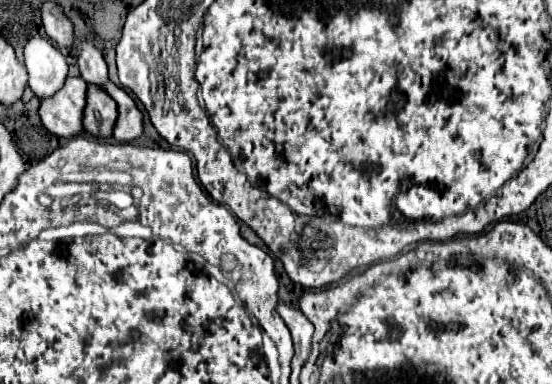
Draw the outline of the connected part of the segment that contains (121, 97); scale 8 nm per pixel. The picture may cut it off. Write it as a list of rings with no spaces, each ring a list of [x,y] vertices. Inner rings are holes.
[[[105,82],[103,90],[117,102],[119,116],[113,128],[113,138],[117,142],[131,142],[143,134],[143,114],[139,112],[133,98],[113,82]]]

